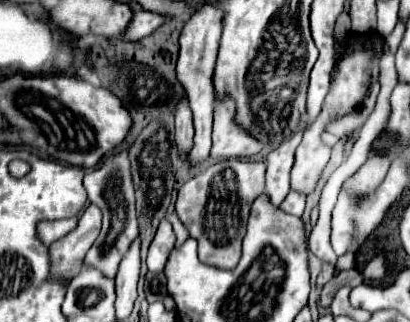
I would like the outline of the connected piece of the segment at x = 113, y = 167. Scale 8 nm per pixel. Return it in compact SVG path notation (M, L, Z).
M127 151L105 157L103 163L97 169L93 169L93 171L89 171L85 175L83 185L87 189L89 201L93 205L97 205L101 209L101 213L103 213L101 233L95 239L93 247L87 251L85 265L89 269L101 271L107 279L115 279L117 269L119 269L119 261L123 259L123 255L129 251L131 243L137 237L136 198L134 185L131 183L131 171L129 171Z

